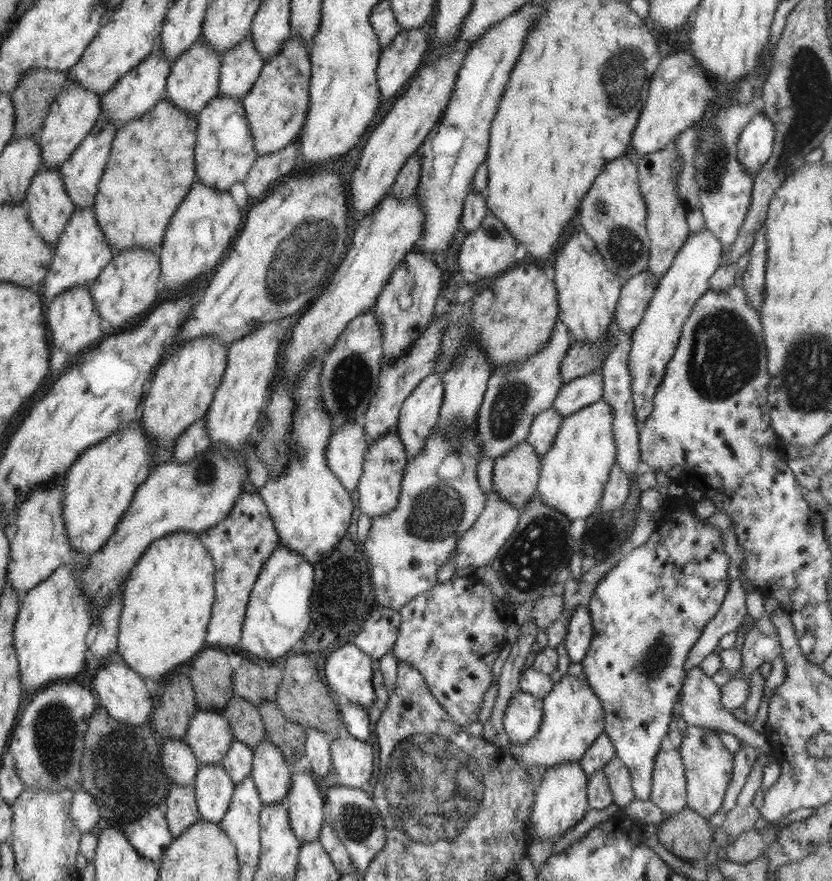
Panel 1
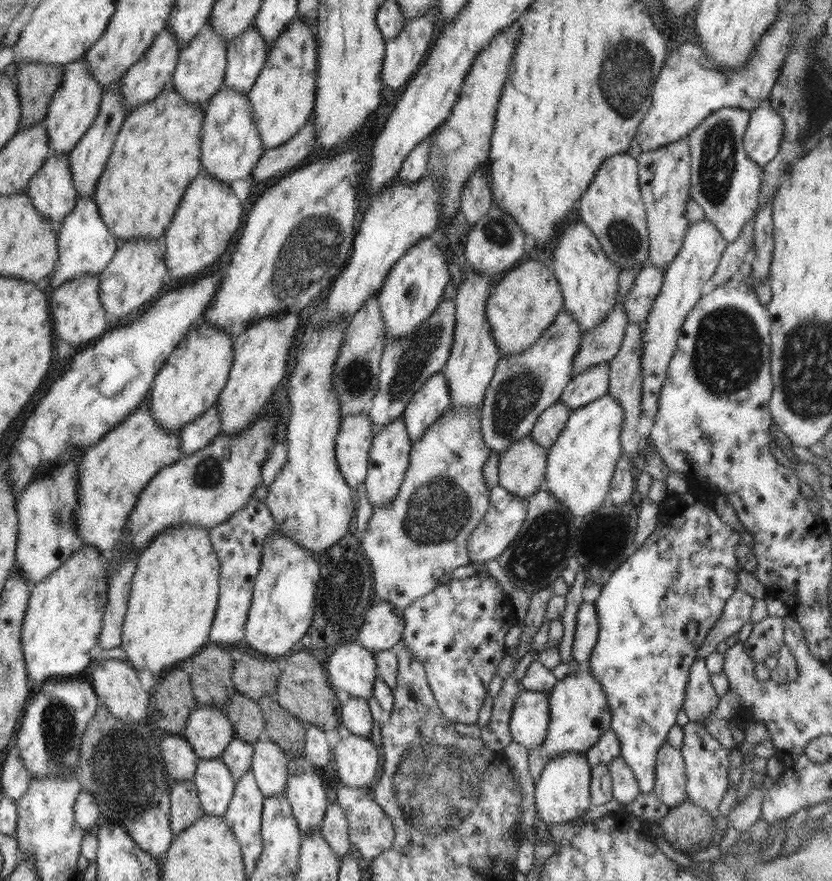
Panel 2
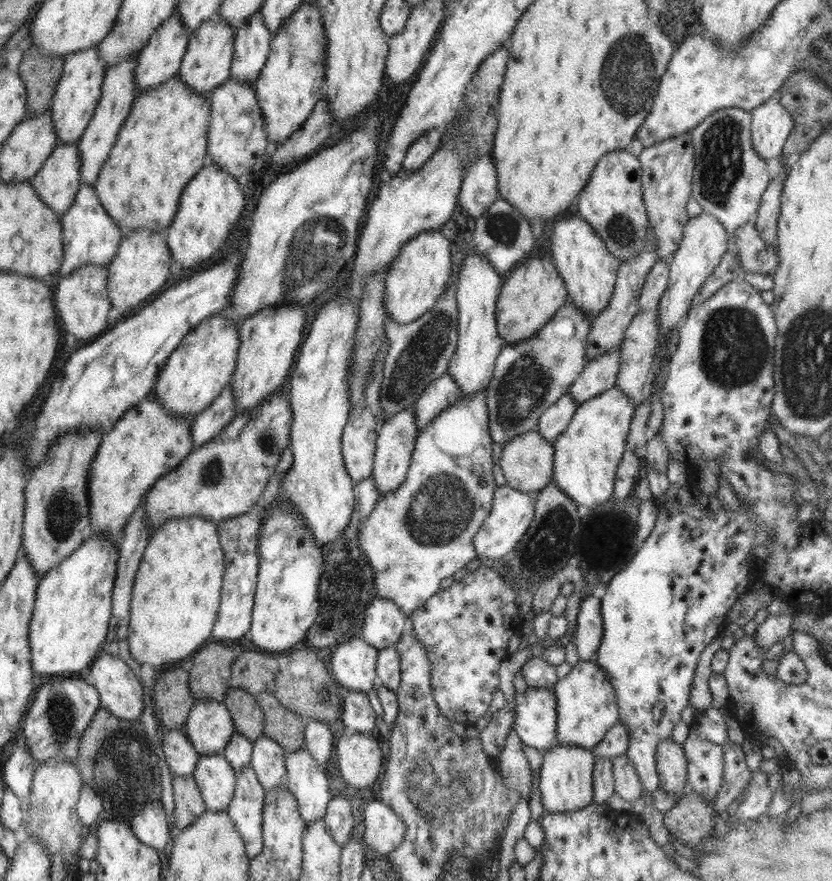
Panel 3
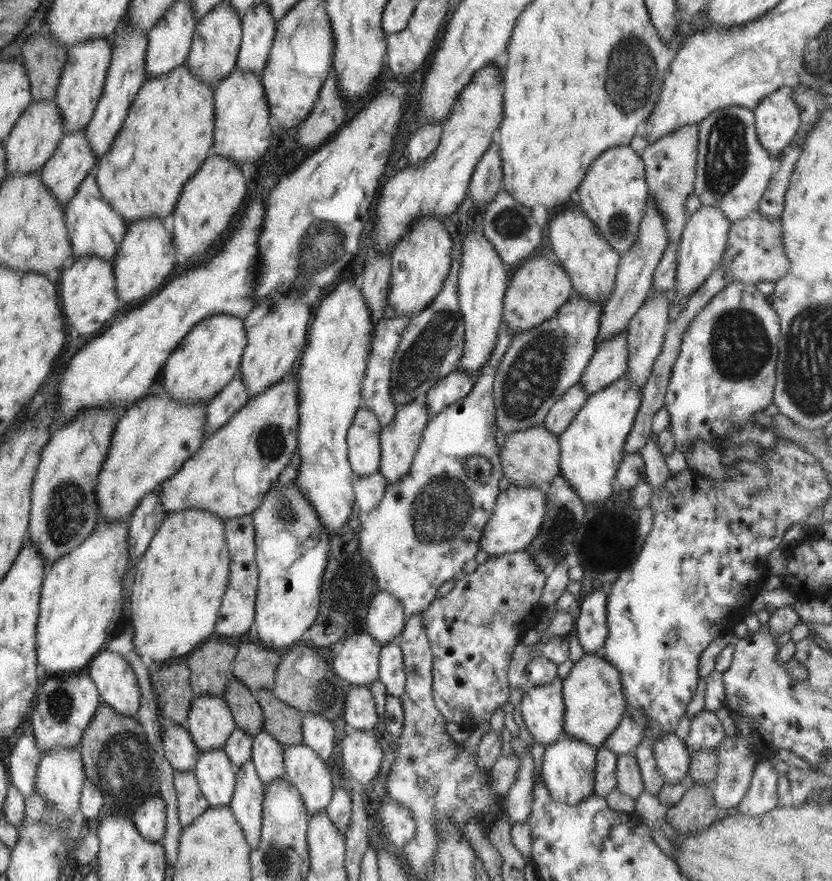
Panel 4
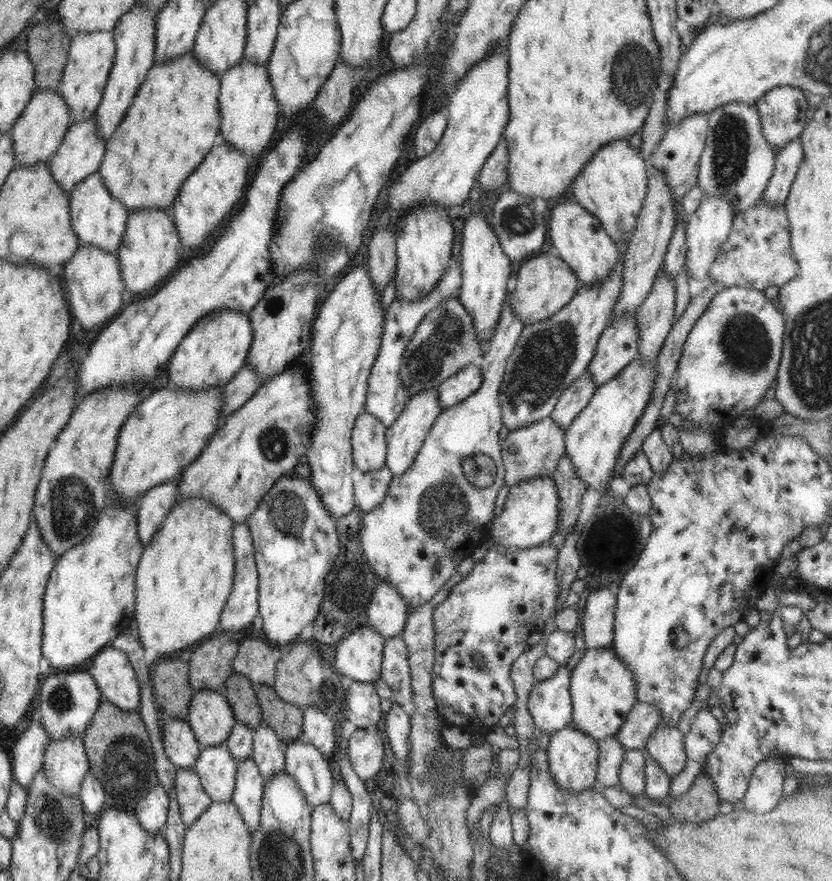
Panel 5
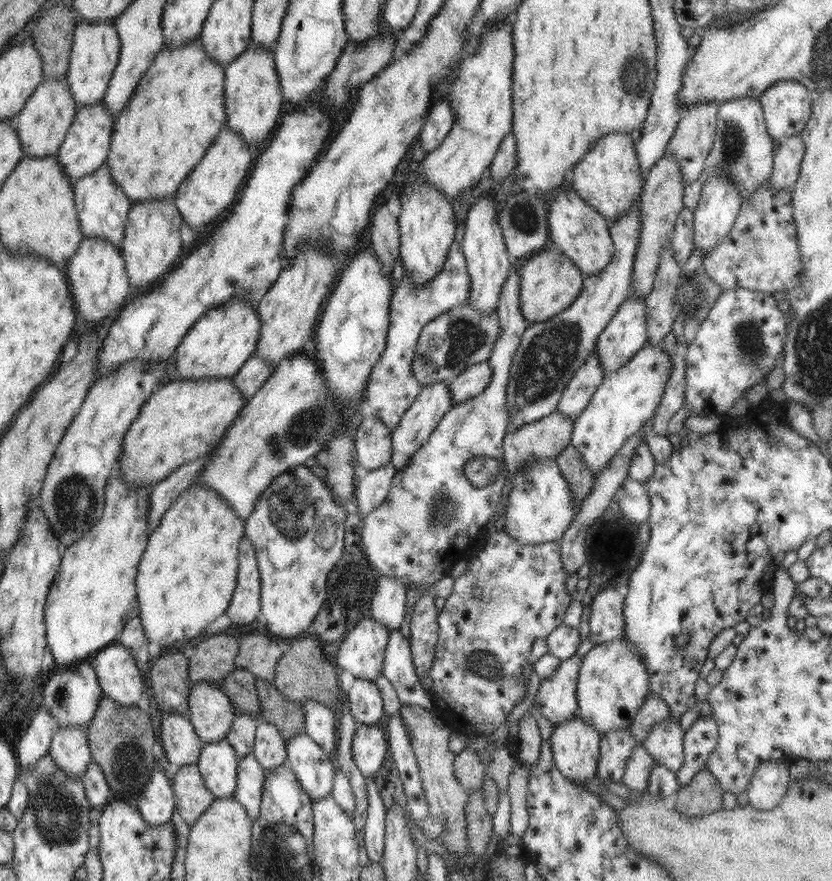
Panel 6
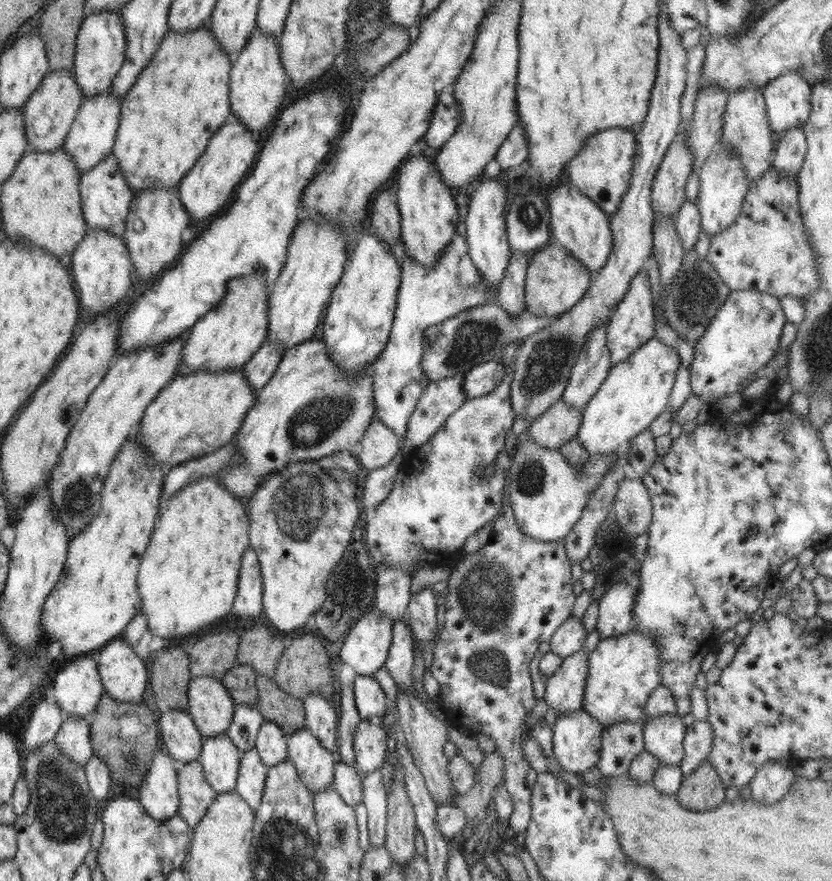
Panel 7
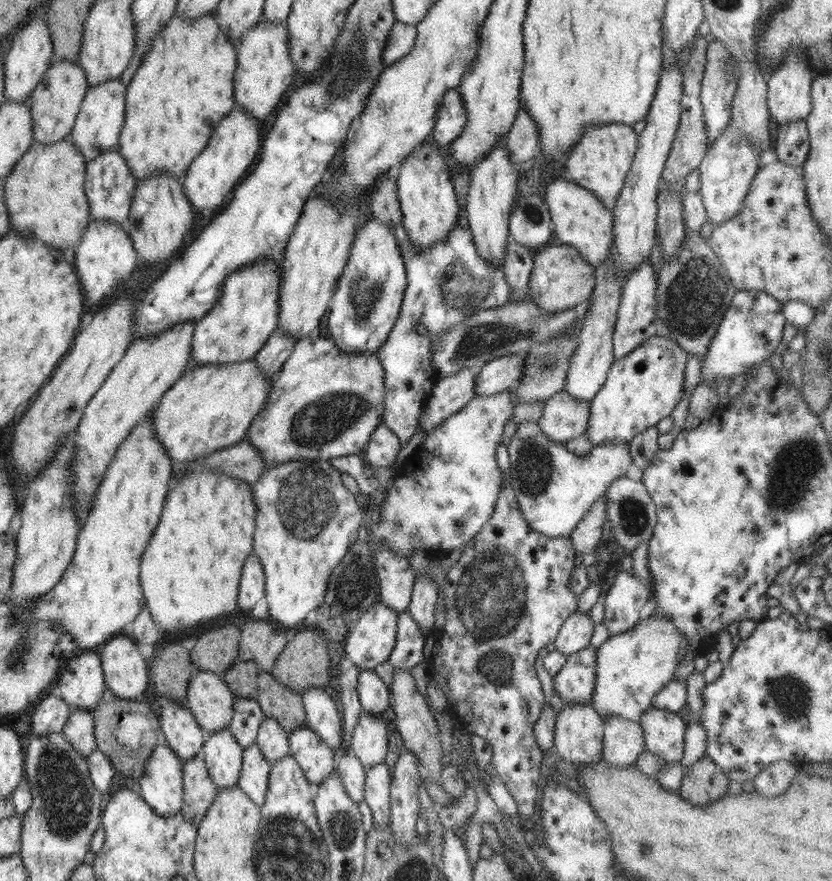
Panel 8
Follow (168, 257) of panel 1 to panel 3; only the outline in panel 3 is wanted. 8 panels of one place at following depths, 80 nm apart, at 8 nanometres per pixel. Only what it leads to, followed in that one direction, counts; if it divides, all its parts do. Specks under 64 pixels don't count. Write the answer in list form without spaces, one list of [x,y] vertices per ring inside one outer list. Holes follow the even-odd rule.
[[[207,161],[206,166],[188,182],[166,236],[166,244],[174,262],[181,264],[184,269],[196,271],[211,263],[210,258],[224,248],[244,210],[245,196],[244,190],[242,192],[240,189],[241,181],[244,179],[234,179],[221,167]]]

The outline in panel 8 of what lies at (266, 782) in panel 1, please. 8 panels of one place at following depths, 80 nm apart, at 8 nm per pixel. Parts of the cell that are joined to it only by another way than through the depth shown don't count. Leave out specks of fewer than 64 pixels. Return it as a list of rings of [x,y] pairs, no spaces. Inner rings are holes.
[[[264,718],[255,744],[270,764],[289,754],[289,735],[274,718]]]

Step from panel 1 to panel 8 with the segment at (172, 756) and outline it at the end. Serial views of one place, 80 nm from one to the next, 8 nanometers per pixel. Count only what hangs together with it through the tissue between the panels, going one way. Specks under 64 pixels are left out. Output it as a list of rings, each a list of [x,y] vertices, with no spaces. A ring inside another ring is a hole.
[[[169,699],[161,707],[160,728],[177,757],[185,762],[201,755],[207,734],[198,727],[192,712],[184,703]]]

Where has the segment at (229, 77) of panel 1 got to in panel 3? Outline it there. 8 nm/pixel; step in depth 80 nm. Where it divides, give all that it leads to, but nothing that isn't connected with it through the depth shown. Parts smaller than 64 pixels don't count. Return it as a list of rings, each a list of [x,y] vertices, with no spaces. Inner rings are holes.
[[[257,11],[235,32],[231,79],[253,84],[264,68],[273,35]]]

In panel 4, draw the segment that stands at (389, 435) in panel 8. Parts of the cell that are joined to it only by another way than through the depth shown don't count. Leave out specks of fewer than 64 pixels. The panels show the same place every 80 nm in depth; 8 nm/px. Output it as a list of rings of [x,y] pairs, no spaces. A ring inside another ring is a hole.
[[[360,407],[347,430],[348,460],[357,476],[374,474],[381,459],[380,431],[383,426],[373,412]]]

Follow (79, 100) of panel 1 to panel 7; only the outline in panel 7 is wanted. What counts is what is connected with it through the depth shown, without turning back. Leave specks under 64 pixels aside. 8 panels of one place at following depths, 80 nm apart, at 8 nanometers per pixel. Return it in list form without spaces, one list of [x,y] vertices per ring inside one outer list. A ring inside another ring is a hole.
[[[121,8],[87,13],[81,22],[75,44],[73,71],[84,98],[102,94],[111,88],[116,73],[125,61],[126,35],[121,19]]]

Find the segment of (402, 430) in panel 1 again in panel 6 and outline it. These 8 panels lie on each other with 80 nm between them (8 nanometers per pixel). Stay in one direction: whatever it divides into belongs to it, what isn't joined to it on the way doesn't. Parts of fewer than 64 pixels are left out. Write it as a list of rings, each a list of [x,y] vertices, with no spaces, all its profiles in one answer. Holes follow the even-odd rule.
[[[484,361],[466,368],[454,380],[447,381],[453,404],[458,404],[479,395],[490,384],[491,368]]]

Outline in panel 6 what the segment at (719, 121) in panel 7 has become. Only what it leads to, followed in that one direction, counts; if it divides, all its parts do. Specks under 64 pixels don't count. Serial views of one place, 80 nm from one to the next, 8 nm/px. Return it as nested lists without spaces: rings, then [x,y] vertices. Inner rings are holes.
[[[697,102],[697,104],[690,105],[686,110],[681,110],[680,120],[664,155],[671,154],[678,161],[684,186],[700,180],[703,175],[706,157],[712,148],[712,141],[715,137],[717,116],[721,104],[722,102]]]

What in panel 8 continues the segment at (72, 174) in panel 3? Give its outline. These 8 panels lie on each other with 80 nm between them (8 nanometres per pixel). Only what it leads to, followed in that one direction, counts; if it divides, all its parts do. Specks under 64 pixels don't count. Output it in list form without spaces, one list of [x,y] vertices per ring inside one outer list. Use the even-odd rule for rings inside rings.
[[[119,78],[87,88],[78,116],[68,136],[69,142],[77,146],[87,164],[103,152],[117,146],[123,122],[125,121],[126,91],[126,84],[122,84]]]

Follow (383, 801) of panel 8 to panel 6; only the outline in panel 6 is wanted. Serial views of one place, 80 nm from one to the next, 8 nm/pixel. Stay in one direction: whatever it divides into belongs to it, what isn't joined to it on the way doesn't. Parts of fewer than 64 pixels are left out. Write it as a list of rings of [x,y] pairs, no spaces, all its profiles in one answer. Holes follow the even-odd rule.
[[[368,778],[366,782],[366,794],[369,805],[365,820],[365,847],[369,862],[381,862],[385,847],[385,816],[387,808],[382,803],[380,792],[376,783]]]

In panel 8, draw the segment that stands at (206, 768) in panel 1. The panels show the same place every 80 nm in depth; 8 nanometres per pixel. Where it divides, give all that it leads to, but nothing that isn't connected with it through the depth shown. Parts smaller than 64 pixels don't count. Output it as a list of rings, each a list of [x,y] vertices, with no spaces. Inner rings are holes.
[[[228,729],[207,735],[201,755],[218,792],[239,783],[243,750]]]

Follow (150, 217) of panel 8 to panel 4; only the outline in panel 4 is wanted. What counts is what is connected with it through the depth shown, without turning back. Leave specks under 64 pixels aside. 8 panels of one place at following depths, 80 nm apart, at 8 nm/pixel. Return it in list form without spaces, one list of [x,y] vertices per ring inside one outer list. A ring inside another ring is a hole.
[[[143,218],[127,225],[124,241],[111,262],[115,289],[125,309],[140,306],[146,296],[157,292],[177,264],[174,237],[165,230],[164,223],[162,218]]]

